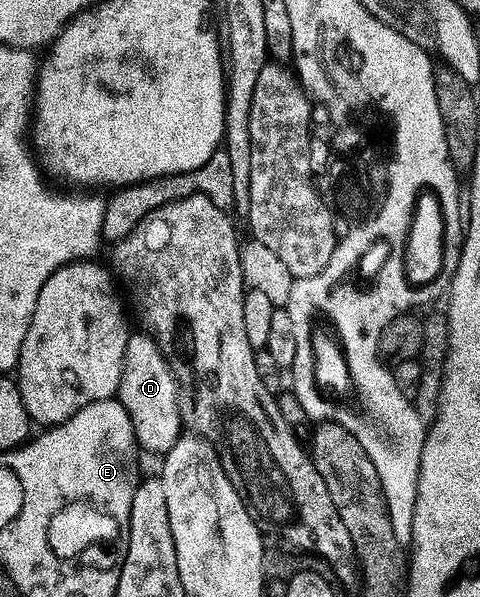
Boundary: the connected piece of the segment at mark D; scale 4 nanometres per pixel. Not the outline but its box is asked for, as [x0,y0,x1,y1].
[117,335,185,458]

